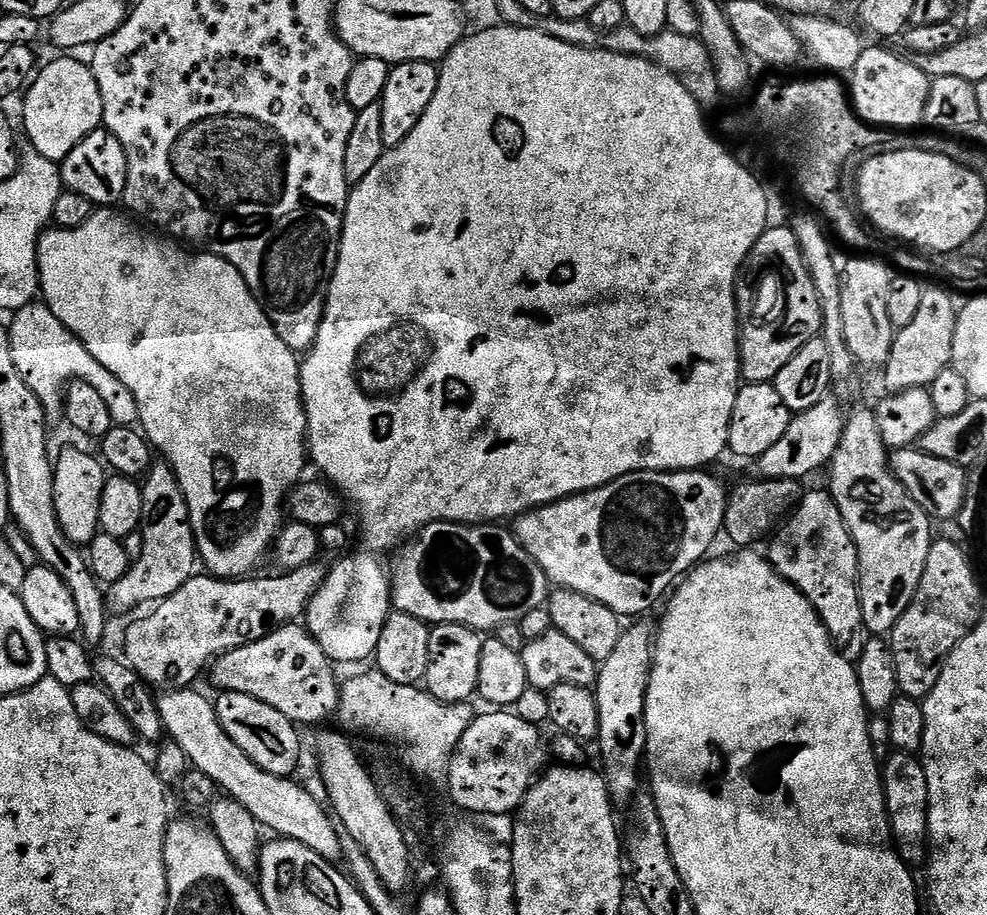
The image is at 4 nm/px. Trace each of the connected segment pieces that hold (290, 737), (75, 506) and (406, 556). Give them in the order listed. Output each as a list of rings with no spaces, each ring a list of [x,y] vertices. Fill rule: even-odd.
[[[220,692],[215,697],[216,713],[222,730],[249,756],[263,772],[275,776],[291,777],[292,771],[300,764],[300,736],[297,725],[286,714],[278,714],[274,706],[258,702],[250,694],[237,692]],[[218,697],[218,698],[217,698]]]
[[[70,446],[62,449],[54,462],[55,510],[58,511],[59,524],[63,532],[72,544],[77,546],[91,544],[100,527],[100,503],[104,493],[106,468],[95,455],[93,456],[87,456],[86,453]]]
[[[439,520],[433,524],[427,524],[419,532],[415,533],[411,538],[405,539],[403,543],[395,549],[392,564],[390,563],[390,583],[392,585],[392,607],[397,612],[405,612],[414,618],[424,621],[429,626],[437,624],[461,624],[467,628],[475,628],[477,630],[495,630],[504,624],[519,624],[522,618],[526,618],[526,614],[530,614],[530,610],[538,610],[545,607],[548,602],[548,593],[550,591],[550,581],[548,575],[542,570],[542,566],[538,566],[538,562],[534,562],[534,558],[530,558],[530,554],[526,554],[526,550],[516,540],[515,531],[504,529],[504,526],[497,526],[492,522],[481,522],[479,524],[452,524],[449,520]]]

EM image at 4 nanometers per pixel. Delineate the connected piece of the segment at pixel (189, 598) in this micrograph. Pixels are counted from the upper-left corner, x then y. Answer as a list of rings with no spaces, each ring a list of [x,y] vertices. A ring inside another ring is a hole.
[[[323,558],[306,566],[285,571],[284,576],[272,578],[215,577],[211,574],[194,574],[182,587],[161,601],[152,614],[134,621],[124,636],[125,661],[135,669],[141,681],[153,689],[165,692],[189,688],[194,680],[209,667],[212,660],[250,642],[260,641],[274,629],[299,621],[306,613],[309,602],[317,590],[329,581],[330,568]]]

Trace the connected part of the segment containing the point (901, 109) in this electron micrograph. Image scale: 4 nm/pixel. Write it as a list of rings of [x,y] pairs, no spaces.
[[[872,46],[865,47],[864,53],[860,55],[858,58],[858,62],[856,65],[852,67],[850,73],[850,79],[852,79],[852,84],[850,80],[850,99],[855,107],[856,115],[860,117],[861,120],[873,125],[873,126],[883,126],[888,130],[909,130],[908,128],[912,128],[915,124],[918,126],[924,124],[924,111],[926,110],[926,102],[928,101],[928,95],[930,94],[930,86],[932,85],[932,80],[926,73],[922,70],[918,70],[918,66],[915,62],[913,62],[907,55],[899,56],[896,52],[891,52],[888,49],[888,46],[880,46],[884,48],[872,48]]]

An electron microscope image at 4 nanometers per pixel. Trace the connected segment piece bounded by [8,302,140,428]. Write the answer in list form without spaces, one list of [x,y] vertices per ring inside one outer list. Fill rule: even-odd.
[[[44,302],[22,309],[10,320],[8,333],[10,350],[14,350],[14,366],[18,366],[18,374],[26,378],[26,386],[30,386],[34,394],[38,394],[49,421],[56,422],[56,419],[64,416],[64,397],[73,380],[86,382],[94,386],[98,394],[102,394],[106,406],[110,406],[113,425],[131,428],[139,421],[138,402],[134,394],[126,390],[126,386],[117,378],[113,369],[102,366],[102,362],[98,362],[98,358],[94,358],[94,354],[86,350],[81,340],[55,317]]]

